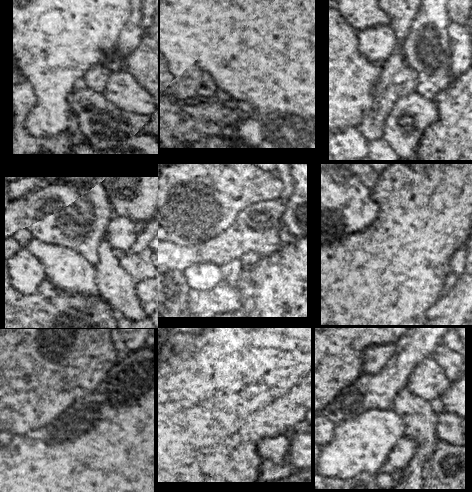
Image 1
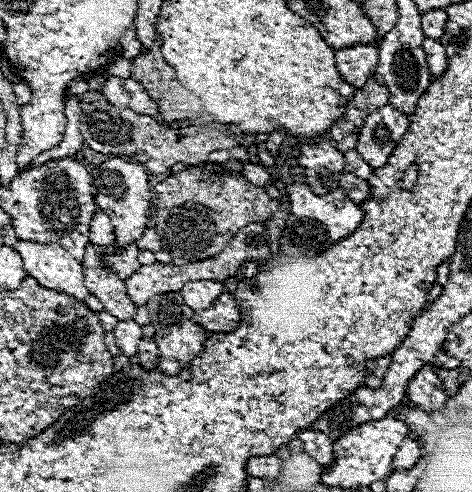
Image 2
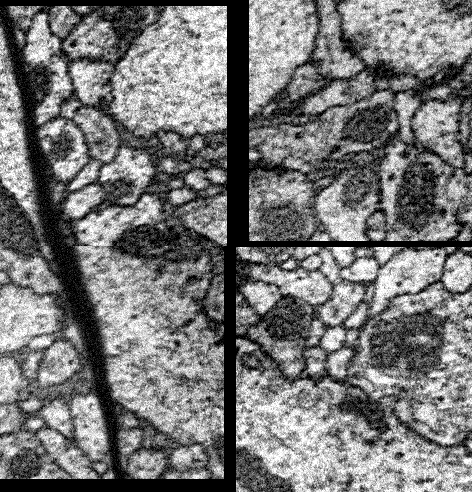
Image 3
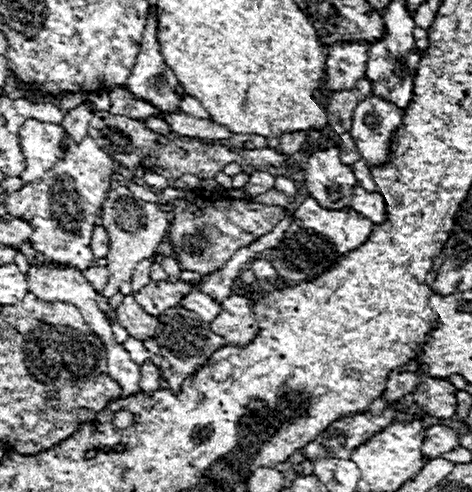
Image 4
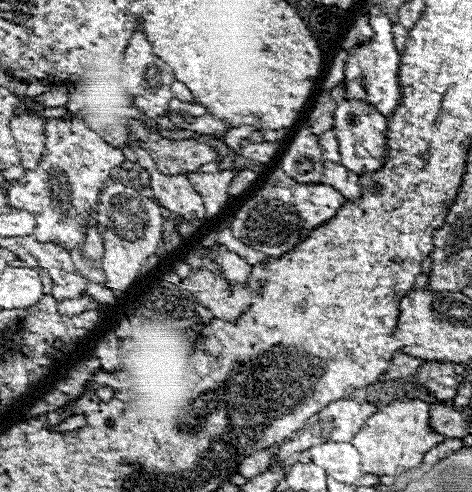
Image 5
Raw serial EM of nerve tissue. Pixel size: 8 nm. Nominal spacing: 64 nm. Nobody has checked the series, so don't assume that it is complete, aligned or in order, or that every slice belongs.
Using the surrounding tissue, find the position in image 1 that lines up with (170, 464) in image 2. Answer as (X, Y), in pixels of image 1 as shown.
(177, 445)

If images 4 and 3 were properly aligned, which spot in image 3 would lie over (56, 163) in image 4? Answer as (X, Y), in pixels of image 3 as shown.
(427, 146)

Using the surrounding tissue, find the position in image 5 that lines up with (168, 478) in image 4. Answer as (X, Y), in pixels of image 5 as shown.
(162, 458)

